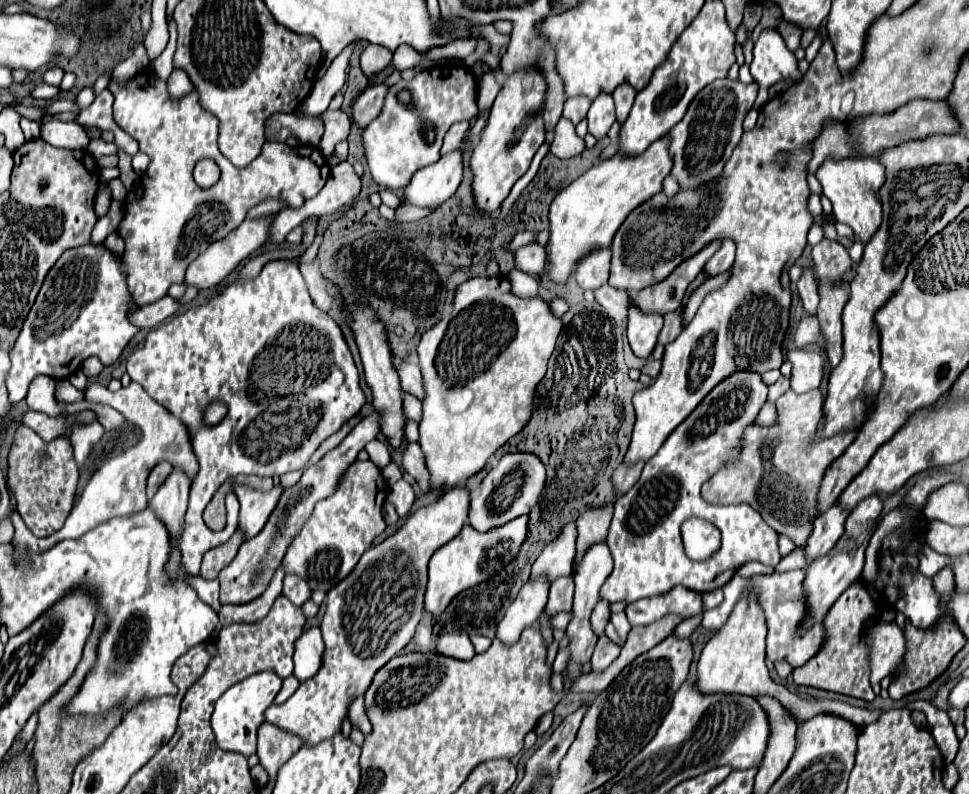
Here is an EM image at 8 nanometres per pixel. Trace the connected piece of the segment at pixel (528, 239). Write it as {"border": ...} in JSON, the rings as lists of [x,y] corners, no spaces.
{"border":[[[521,231],[512,239],[509,248],[511,251],[517,250],[521,246],[534,243],[535,242],[535,232],[534,231]]]}

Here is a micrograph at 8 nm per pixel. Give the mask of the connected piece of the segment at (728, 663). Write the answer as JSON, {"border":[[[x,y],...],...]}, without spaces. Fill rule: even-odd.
{"border":[[[747,596],[739,600],[735,610],[731,612],[727,624],[705,644],[699,666],[697,666],[697,690],[701,694],[717,694],[717,692],[731,692],[731,694],[745,694],[745,696],[771,696],[777,698],[785,708],[791,710],[795,720],[807,720],[813,718],[819,712],[831,712],[839,714],[841,718],[847,718],[855,722],[857,726],[865,726],[875,722],[883,710],[867,710],[867,708],[855,708],[839,700],[803,700],[797,694],[789,692],[787,686],[777,684],[765,666],[765,636],[767,636],[767,626],[765,626],[765,616],[763,610],[757,606],[755,596]]]}

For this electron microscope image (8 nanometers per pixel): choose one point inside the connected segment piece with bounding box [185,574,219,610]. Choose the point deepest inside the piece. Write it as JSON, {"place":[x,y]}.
{"place":[208,590]}

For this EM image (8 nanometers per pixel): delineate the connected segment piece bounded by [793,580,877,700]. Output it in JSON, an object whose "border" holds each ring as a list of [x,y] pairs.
{"border":[[[861,580],[853,582],[827,612],[823,620],[823,646],[819,648],[815,658],[809,658],[803,666],[793,670],[795,684],[815,686],[821,690],[873,700],[875,696],[869,684],[869,670],[867,670],[867,646],[863,638],[863,632],[873,620],[873,616],[877,616],[875,602],[871,600]]]}

